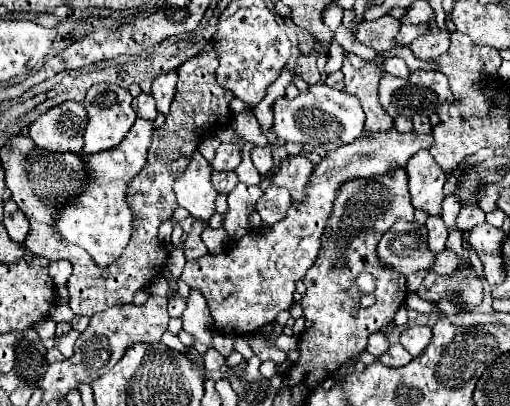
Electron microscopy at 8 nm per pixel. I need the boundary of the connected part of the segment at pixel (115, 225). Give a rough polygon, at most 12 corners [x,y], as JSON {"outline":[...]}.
{"outline":[[153,123],[81,153],[87,173],[51,221],[99,267],[129,243],[127,185],[147,163]]}

